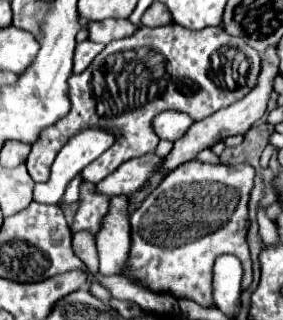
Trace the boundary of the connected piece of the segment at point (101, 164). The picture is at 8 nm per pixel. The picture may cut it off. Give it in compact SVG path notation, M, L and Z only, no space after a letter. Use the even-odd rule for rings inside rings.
M167 24L167 26L157 26L157 28L147 28L141 26L137 34L113 40L109 42L93 60L93 64L81 72L73 74L69 78L69 98L71 98L71 112L61 118L57 124L49 126L47 130L41 132L39 140L31 146L31 152L27 156L27 172L35 182L47 182L49 180L49 170L51 164L61 150L61 146L79 130L85 128L101 128L111 134L115 134L117 142L101 154L99 160L93 160L83 172L81 178L83 182L97 184L111 172L115 172L123 162L143 156L147 152L156 149L160 139L153 132L153 118L165 110L177 110L189 114L193 120L203 120L211 114L215 114L221 108L231 106L233 102L245 98L257 84L261 72L261 56L257 50L253 50L249 44L241 42L241 38L225 34L221 26L215 28L205 28L205 30L189 30L179 24Z

